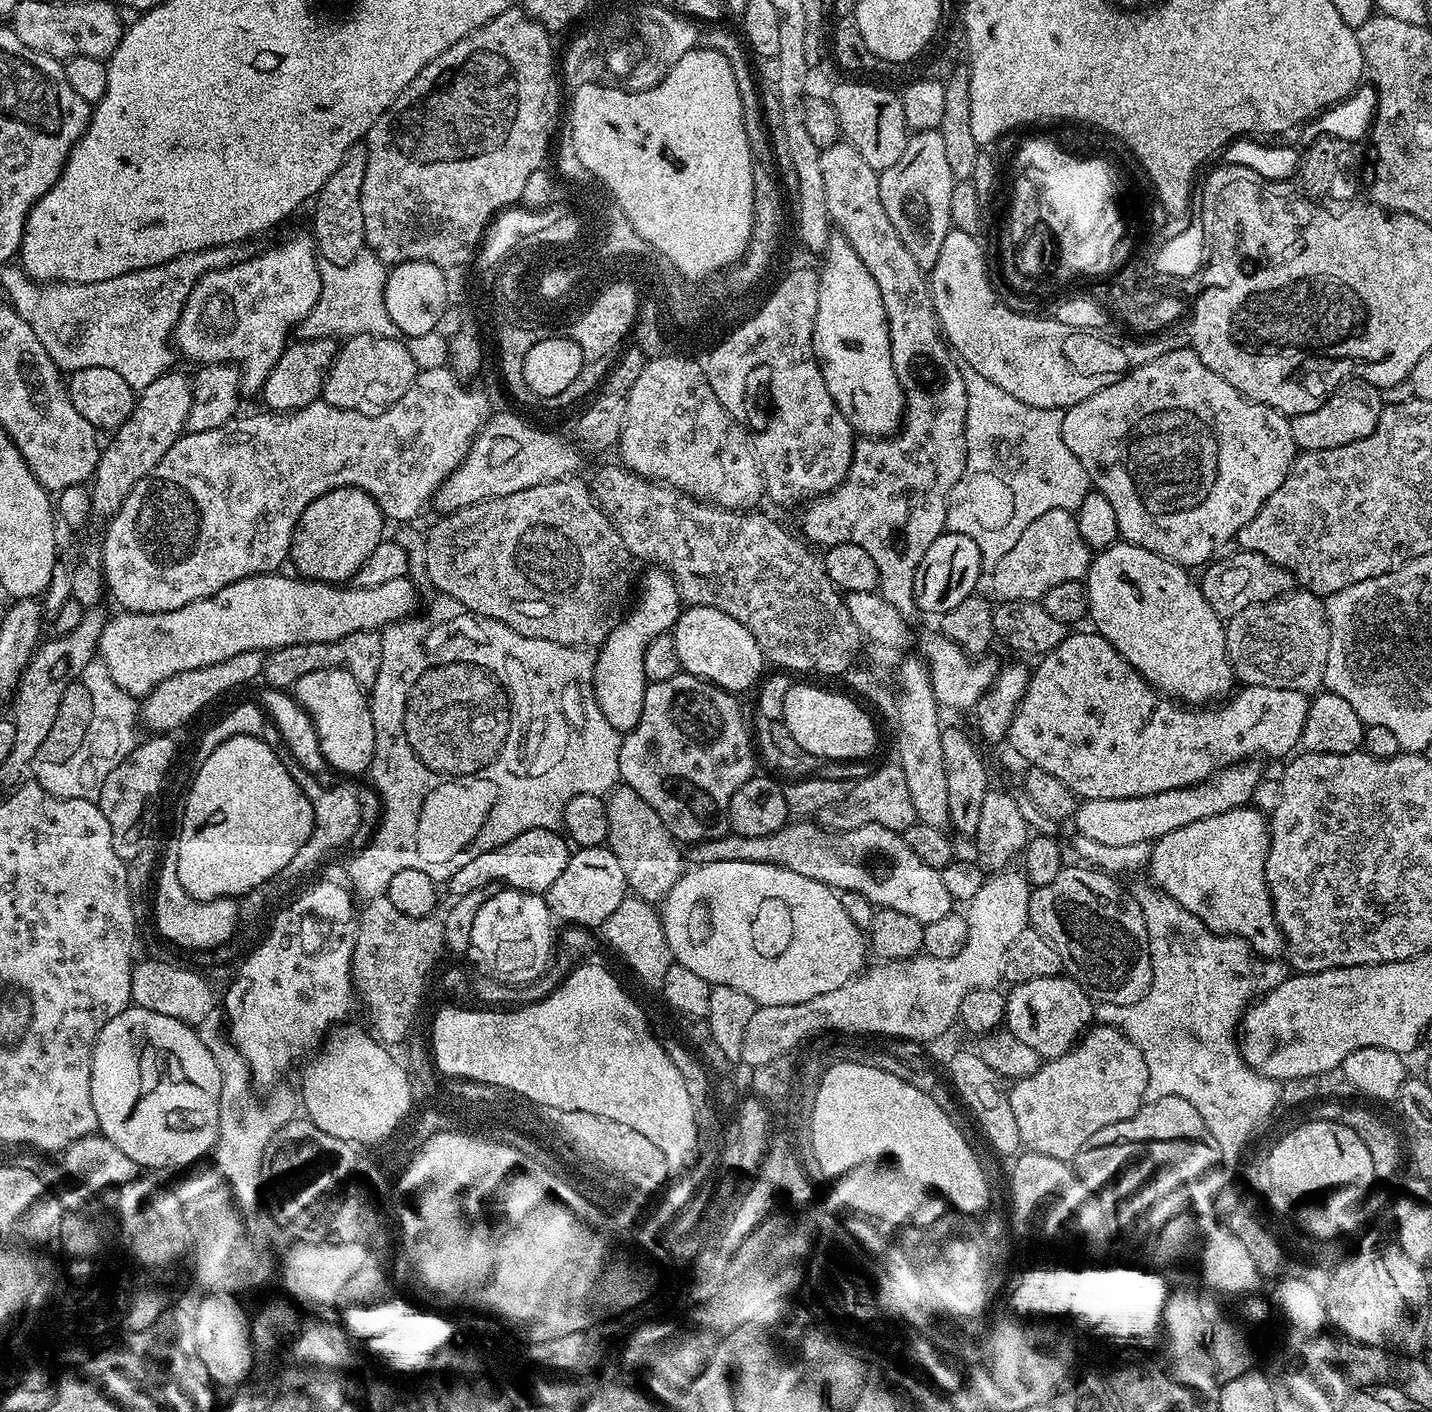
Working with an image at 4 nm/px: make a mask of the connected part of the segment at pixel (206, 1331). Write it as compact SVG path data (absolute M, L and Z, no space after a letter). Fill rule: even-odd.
M209 1292L201 1297L192 1320L191 1347L195 1348L198 1358L202 1358L202 1366L206 1366L206 1374L210 1374L213 1385L235 1389L254 1372L249 1313L244 1313L243 1306L236 1301L239 1299L231 1292Z

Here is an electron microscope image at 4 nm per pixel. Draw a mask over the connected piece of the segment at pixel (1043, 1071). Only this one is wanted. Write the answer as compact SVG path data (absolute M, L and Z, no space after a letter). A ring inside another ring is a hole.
M1097 1023L1095 1026L1089 1027L1083 1039L1075 1044L1066 1054L1062 1054L1053 1060L1044 1060L1040 1068L1034 1070L1034 1074L1030 1074L1030 1078L1022 1078L1015 1081L1008 1088L1008 1097L1010 1098L1010 1106L1018 1125L1020 1143L1029 1152L1046 1154L1046 1158L1058 1158L1065 1162L1075 1161L1078 1153L1086 1146L1086 1142L1090 1142L1090 1138L1094 1138L1094 1134L1098 1134L1098 1130L1103 1130L1105 1126L1114 1126L1114 1122L1122 1122L1126 1118L1130 1118L1146 1103L1147 1085L1148 1071L1146 1070L1146 1058L1142 1058L1142 1050L1138 1050L1138 1046L1134 1046L1134 1042L1130 1042L1130 1038L1126 1038L1126 1034L1122 1034L1118 1029L1112 1028L1108 1024Z

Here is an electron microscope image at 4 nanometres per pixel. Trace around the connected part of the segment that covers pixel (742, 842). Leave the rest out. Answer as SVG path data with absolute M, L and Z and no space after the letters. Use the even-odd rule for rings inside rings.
M800 818L762 838L729 834L716 840L704 840L691 845L686 856L693 865L710 862L777 864L840 892L862 894L862 898L877 908L899 910L902 914L910 914L910 918L918 918L918 922L924 925L935 922L937 918L946 918L946 914L954 910L954 901L942 882L940 869L926 866L926 862L922 862L922 858L918 858L918 854L906 846L901 833L877 824L837 832Z

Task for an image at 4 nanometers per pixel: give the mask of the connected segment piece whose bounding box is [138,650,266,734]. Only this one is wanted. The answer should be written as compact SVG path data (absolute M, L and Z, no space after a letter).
M246 650L242 654L234 654L234 658L226 658L226 662L218 662L214 666L202 666L198 670L186 670L177 676L166 678L154 686L147 696L143 697L138 708L138 716L152 734L172 734L191 716L196 716L211 700L227 694L231 688L244 684L261 675L264 670L266 656L264 652Z

